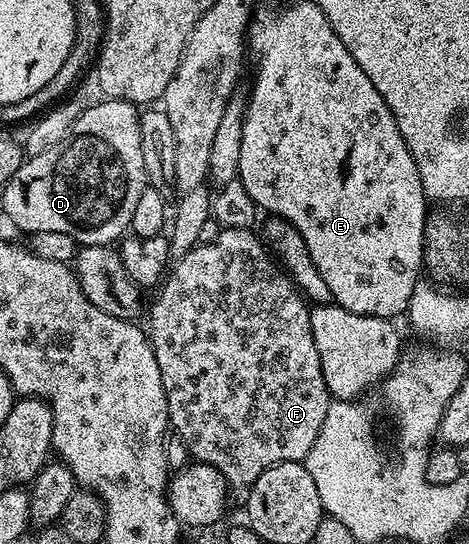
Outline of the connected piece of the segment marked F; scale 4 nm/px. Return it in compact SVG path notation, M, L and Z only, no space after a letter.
M224 228L210 243L197 243L188 252L172 264L171 270L164 276L160 284L157 300L149 311L149 327L147 334L153 347L155 365L159 365L159 377L163 381L163 393L167 399L169 426L179 438L185 442L192 458L199 463L217 467L222 475L230 479L237 487L244 488L247 481L255 480L259 473L277 463L299 463L308 457L308 451L319 436L323 419L331 396L323 381L323 369L319 361L319 349L315 349L315 339L311 337L309 321L310 308L300 291L293 286L293 280L271 258L264 242L250 228Z

